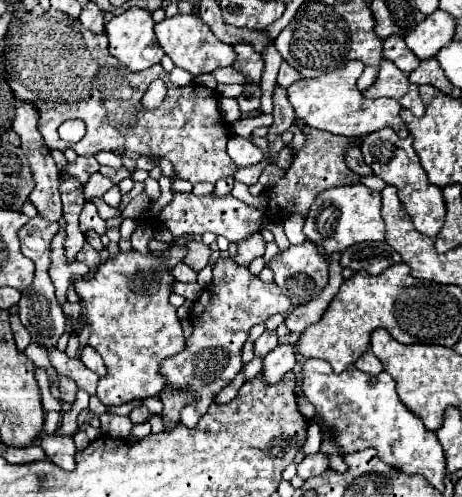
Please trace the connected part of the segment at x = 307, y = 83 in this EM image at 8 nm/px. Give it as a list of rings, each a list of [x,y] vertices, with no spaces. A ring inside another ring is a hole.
[[[351,60],[341,70],[323,74],[315,80],[299,80],[299,82],[291,84],[287,88],[287,96],[295,108],[297,118],[303,120],[311,128],[317,128],[317,130],[323,130],[329,134],[337,134],[337,136],[345,136],[345,138],[367,136],[385,126],[395,128],[397,132],[401,132],[399,134],[401,138],[407,138],[409,130],[407,130],[405,122],[401,122],[401,118],[399,118],[399,110],[401,110],[399,102],[395,102],[393,98],[377,98],[377,100],[365,98],[357,90],[357,80],[359,80],[361,72],[363,72],[363,62]]]

